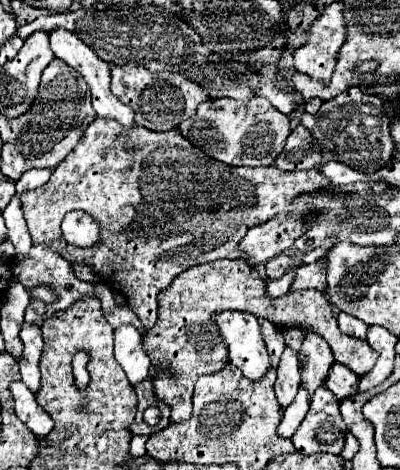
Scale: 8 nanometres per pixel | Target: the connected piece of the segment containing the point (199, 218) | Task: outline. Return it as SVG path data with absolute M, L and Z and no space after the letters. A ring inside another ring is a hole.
M97 118L89 124L87 128L87 136L83 136L83 144L79 144L79 148L75 148L75 152L71 152L67 156L67 160L63 160L51 174L49 182L45 186L39 186L31 192L25 192L21 196L21 202L23 202L23 212L25 212L25 220L27 220L27 228L29 228L29 234L31 234L31 240L33 244L47 244L51 246L53 242L59 242L57 244L57 252L69 260L69 262L81 262L85 266L89 266L95 274L109 274L105 276L105 284L109 284L111 288L115 288L119 294L123 294L125 302L129 304L129 308L139 316L141 324L145 330L149 330L151 326L155 326L157 322L157 316L159 316L159 304L157 304L157 294L161 290L165 290L171 280L179 274L179 272L185 272L187 268L193 268L197 264L203 264L203 262L213 262L213 260L219 260L219 258L239 258L239 250L237 250L237 244L239 240L245 236L245 232L255 226L255 224L263 224L267 220L271 220L271 216L279 214L281 210L285 210L285 206L299 194L299 192L313 192L315 188L327 188L329 186L329 180L327 176L323 176L319 170L301 170L301 172L283 172L283 170L277 170L275 166L261 166L261 168L245 168L245 166L225 166L223 162L217 162L213 158L209 158L205 152L199 152L199 148L195 148L191 142L187 142L177 130L167 130L167 132L153 132L153 130L147 130L147 128L141 128L141 126L135 126L131 128L131 132L127 132L127 128L119 128L119 122L117 120L111 120L111 118ZM69 210L87 210L93 218L99 220L101 224L101 232L99 232L99 242L93 244L91 248L79 248L79 246L69 246L67 240L61 236L61 223L65 214Z

